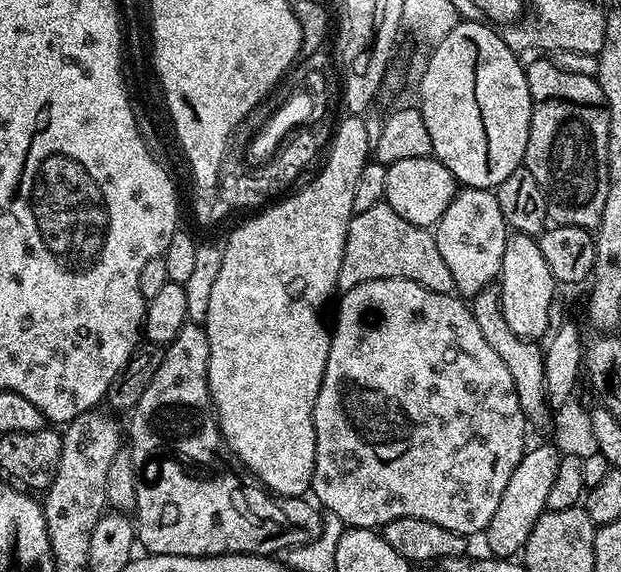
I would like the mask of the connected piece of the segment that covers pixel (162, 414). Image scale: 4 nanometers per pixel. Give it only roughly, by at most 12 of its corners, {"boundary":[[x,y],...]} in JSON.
{"boundary":[[186,322],[131,410],[148,555],[273,556],[314,529],[233,455]]}

